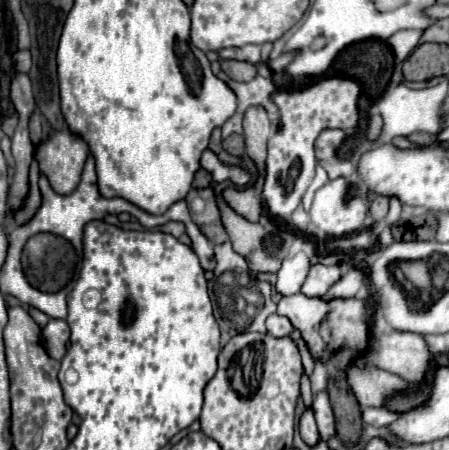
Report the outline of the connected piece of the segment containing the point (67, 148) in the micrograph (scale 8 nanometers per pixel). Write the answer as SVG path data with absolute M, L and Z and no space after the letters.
M70 130L52 132L48 142L42 142L36 150L40 172L50 180L56 194L72 194L80 182L84 162L88 158L88 146Z

